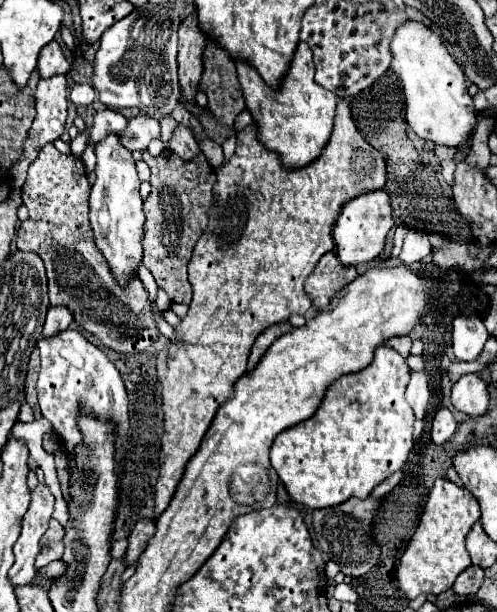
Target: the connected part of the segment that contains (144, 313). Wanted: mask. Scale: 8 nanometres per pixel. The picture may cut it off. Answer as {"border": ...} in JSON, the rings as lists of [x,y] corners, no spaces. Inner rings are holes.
{"border":[[[52,143],[44,145],[36,161],[28,169],[28,179],[22,187],[22,201],[30,217],[20,223],[18,249],[36,251],[48,275],[50,305],[68,307],[78,329],[90,333],[100,345],[116,353],[136,355],[158,341],[160,331],[156,313],[162,311],[148,299],[144,283],[138,275],[130,275],[126,283],[118,283],[106,259],[94,243],[94,233],[88,221],[90,181],[80,157],[62,155]]]}

